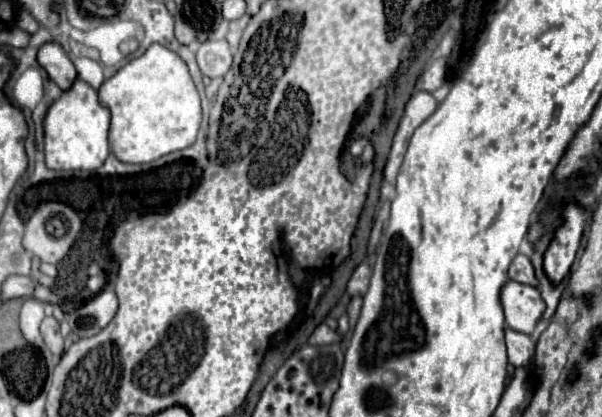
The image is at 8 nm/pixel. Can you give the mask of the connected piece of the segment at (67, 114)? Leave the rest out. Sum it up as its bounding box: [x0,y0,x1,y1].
[44,79,110,171]

